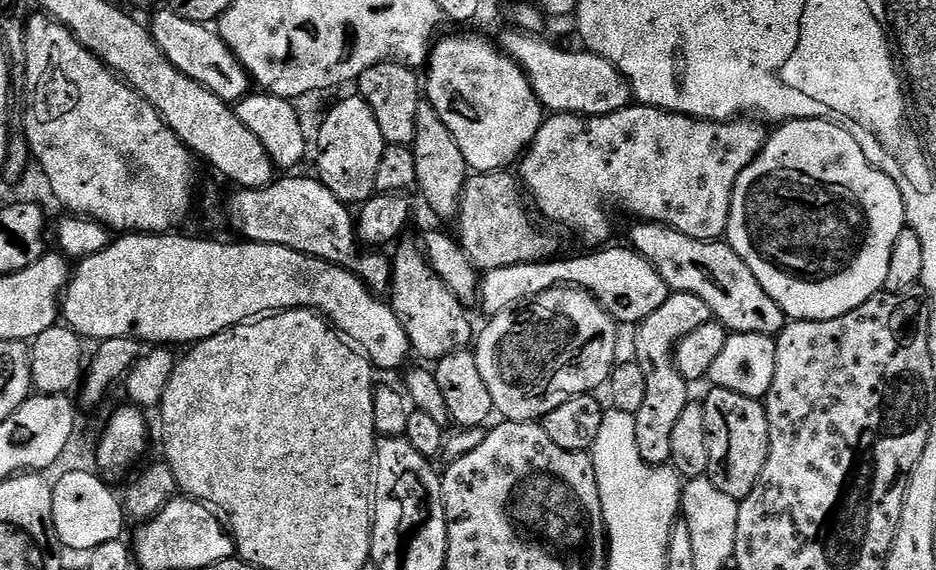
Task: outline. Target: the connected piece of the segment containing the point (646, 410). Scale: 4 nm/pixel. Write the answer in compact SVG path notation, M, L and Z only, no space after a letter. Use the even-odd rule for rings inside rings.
M672 292L640 324L635 325L636 337L632 340L632 348L636 351L634 362L642 366L642 375L646 377L646 399L642 407L636 411L636 425L634 426L634 438L638 442L638 454L648 464L664 466L672 459L670 454L670 437L677 424L682 410L690 403L688 396L689 381L682 378L682 374L676 368L676 347L686 334L698 330L707 320L713 319L710 306L698 298L698 294L689 292Z

